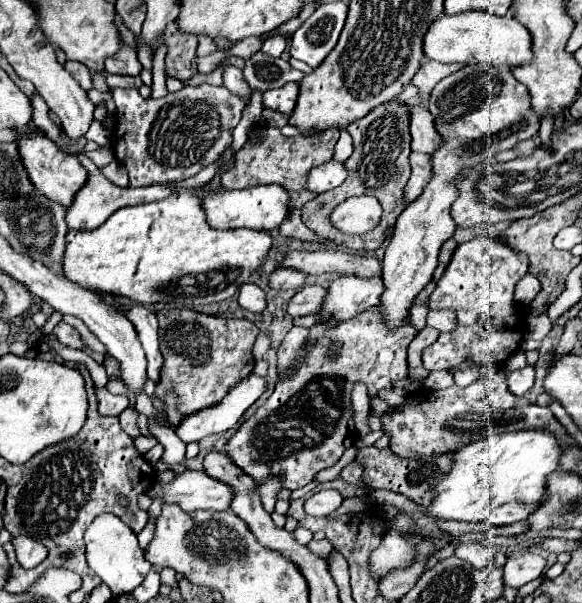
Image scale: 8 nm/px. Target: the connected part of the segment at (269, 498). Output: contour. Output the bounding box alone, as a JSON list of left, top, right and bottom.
[255,477,281,514]

